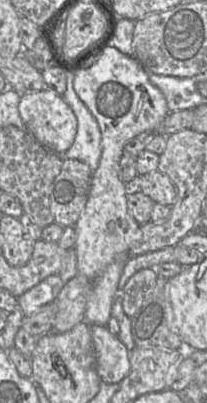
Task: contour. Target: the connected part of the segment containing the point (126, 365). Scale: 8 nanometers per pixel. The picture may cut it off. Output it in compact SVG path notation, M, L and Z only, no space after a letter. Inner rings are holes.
M91 325L96 370L102 383L120 383L130 372L130 350L105 326Z

